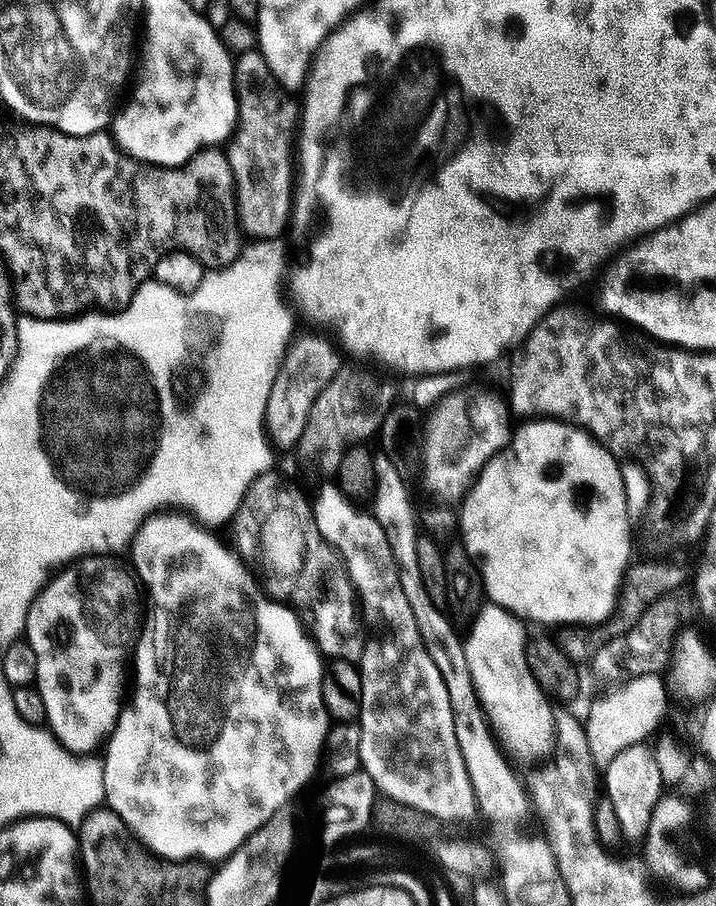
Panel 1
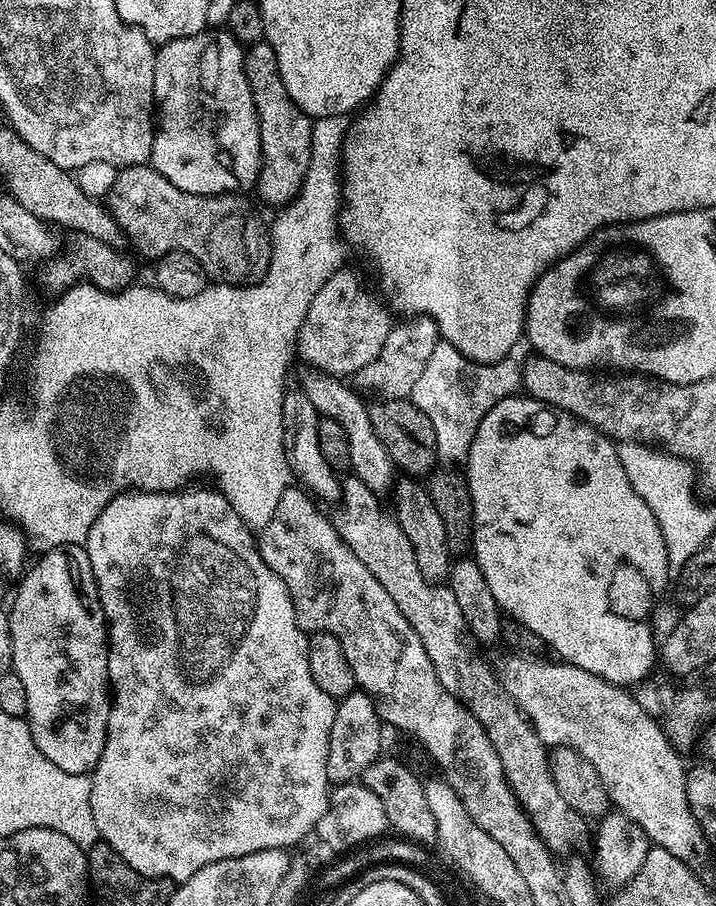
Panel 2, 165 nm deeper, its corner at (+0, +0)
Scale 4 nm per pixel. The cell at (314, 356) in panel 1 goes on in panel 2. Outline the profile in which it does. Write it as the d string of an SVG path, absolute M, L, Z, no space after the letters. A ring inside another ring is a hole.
M341 270L333 274L314 294L314 302L310 302L310 310L302 322L299 334L296 335L295 351L304 360L309 360L311 367L327 376L341 378L355 377L378 354L386 343L386 334L390 334L394 323L393 313L389 305L379 295L364 289L364 284L349 270Z

